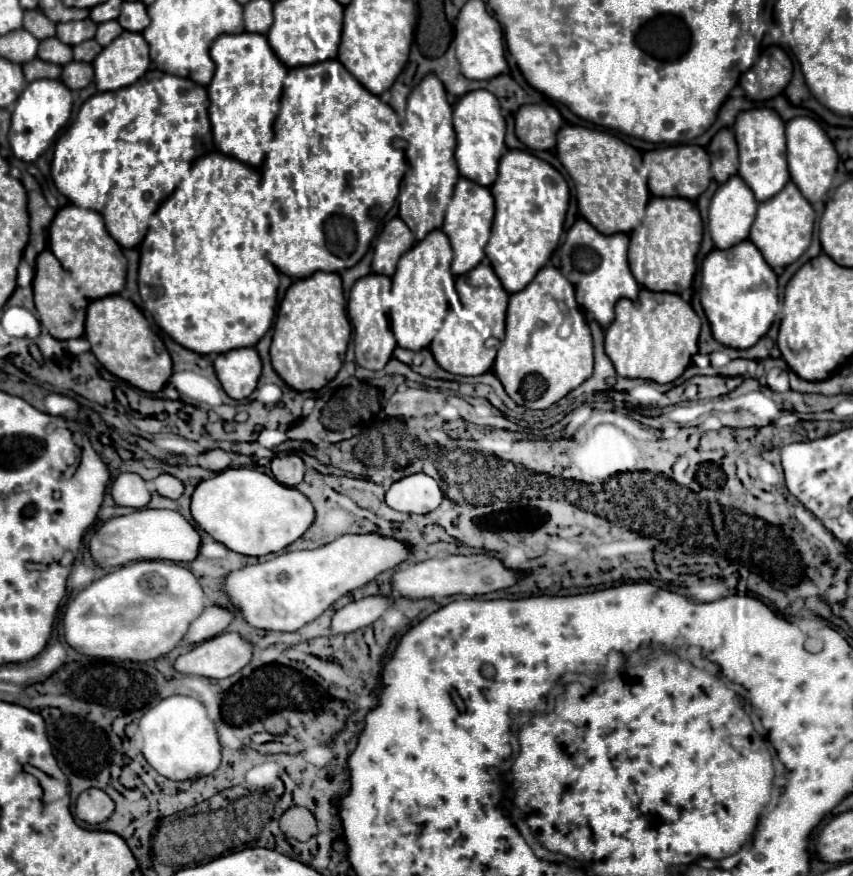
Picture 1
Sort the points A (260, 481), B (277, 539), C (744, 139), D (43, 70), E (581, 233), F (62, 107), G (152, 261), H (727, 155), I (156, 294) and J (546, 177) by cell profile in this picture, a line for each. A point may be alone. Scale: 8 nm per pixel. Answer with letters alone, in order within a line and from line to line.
A B
C
D
E
F
G I
H
J

